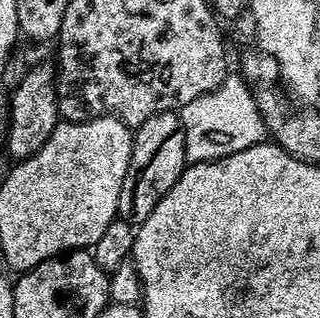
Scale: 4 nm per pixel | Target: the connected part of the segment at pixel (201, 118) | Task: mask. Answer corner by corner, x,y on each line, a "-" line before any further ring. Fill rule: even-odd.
232,74
210,93
194,97
190,105
181,107
178,112
180,124
184,126
186,157
189,164
209,163
212,159
221,159
230,153
253,147
255,143
265,142
264,118
260,116
252,91
239,74

